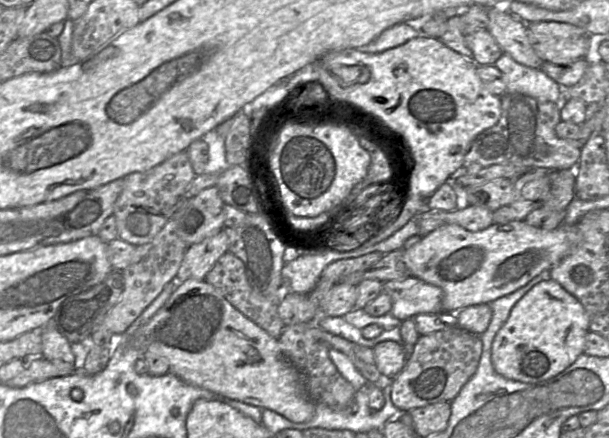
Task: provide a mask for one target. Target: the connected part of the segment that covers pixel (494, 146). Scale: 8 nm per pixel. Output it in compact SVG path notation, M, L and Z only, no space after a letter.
M504 93L500 99L499 121L477 135L464 157L463 169L467 173L475 173L493 164L513 164L525 167L525 170L532 168L575 169L583 142L557 136L555 127L561 120L559 105L519 93Z

